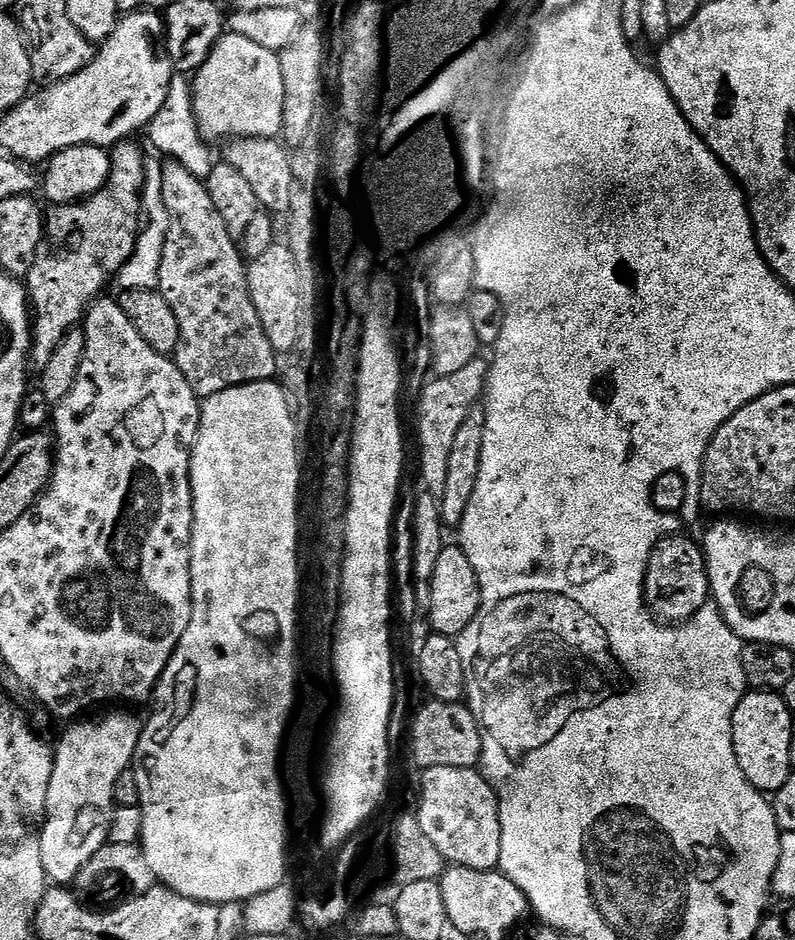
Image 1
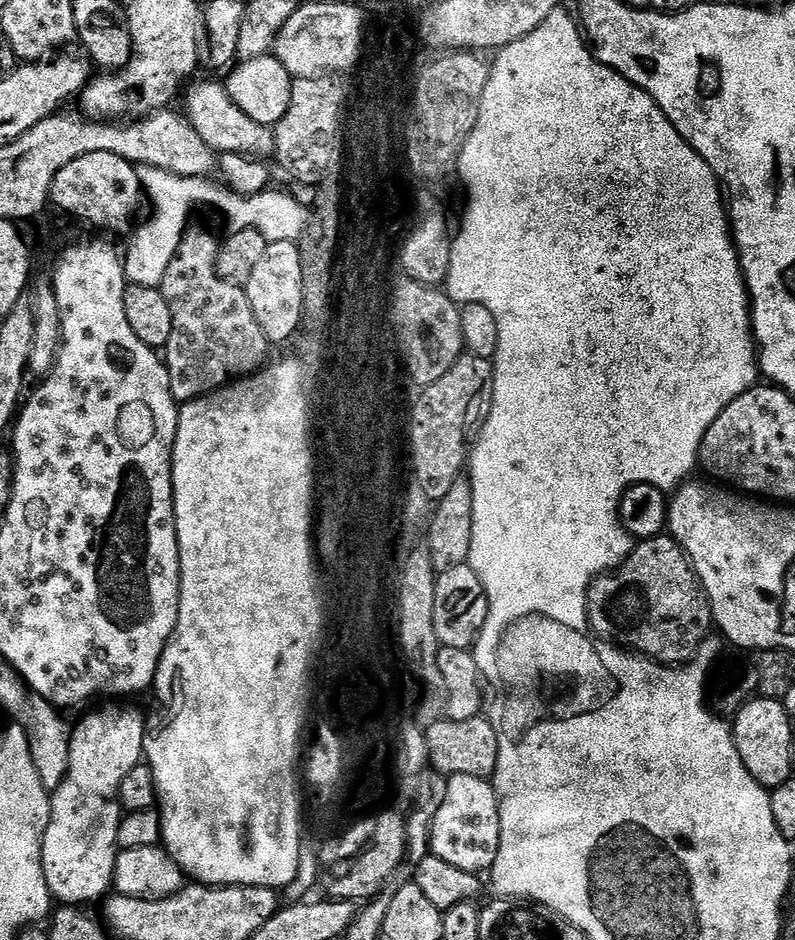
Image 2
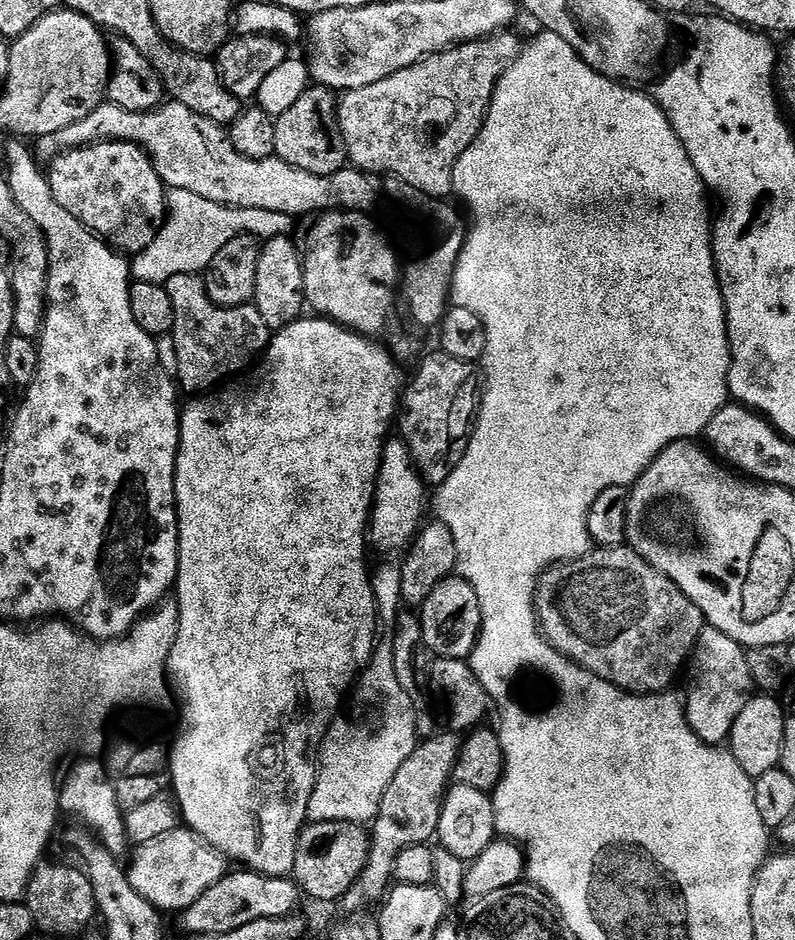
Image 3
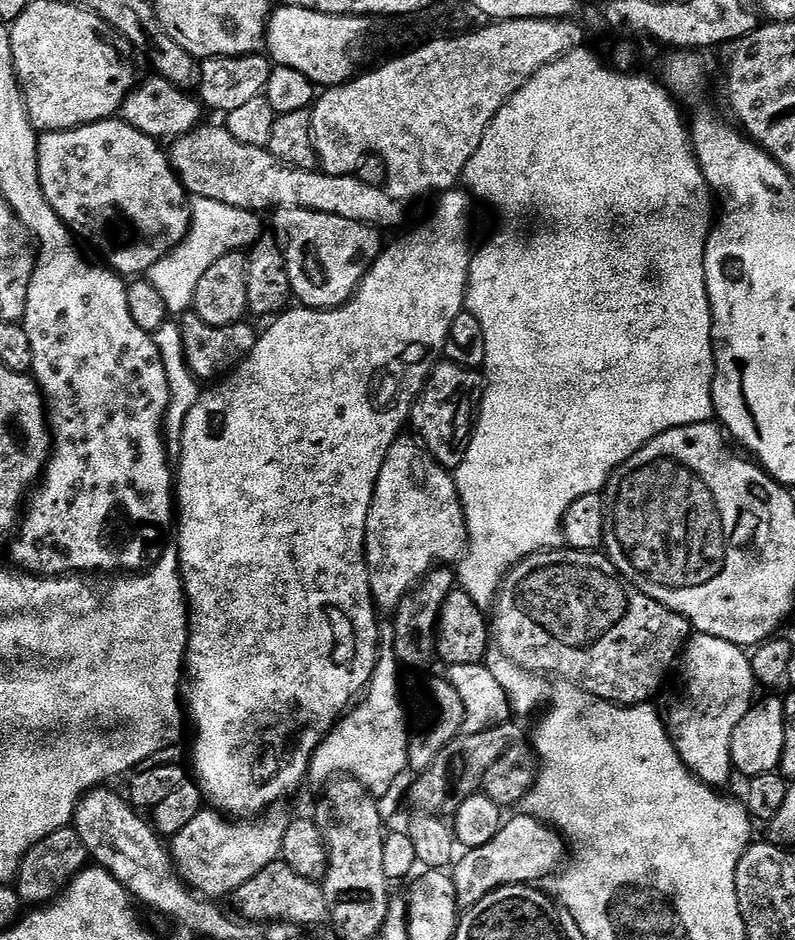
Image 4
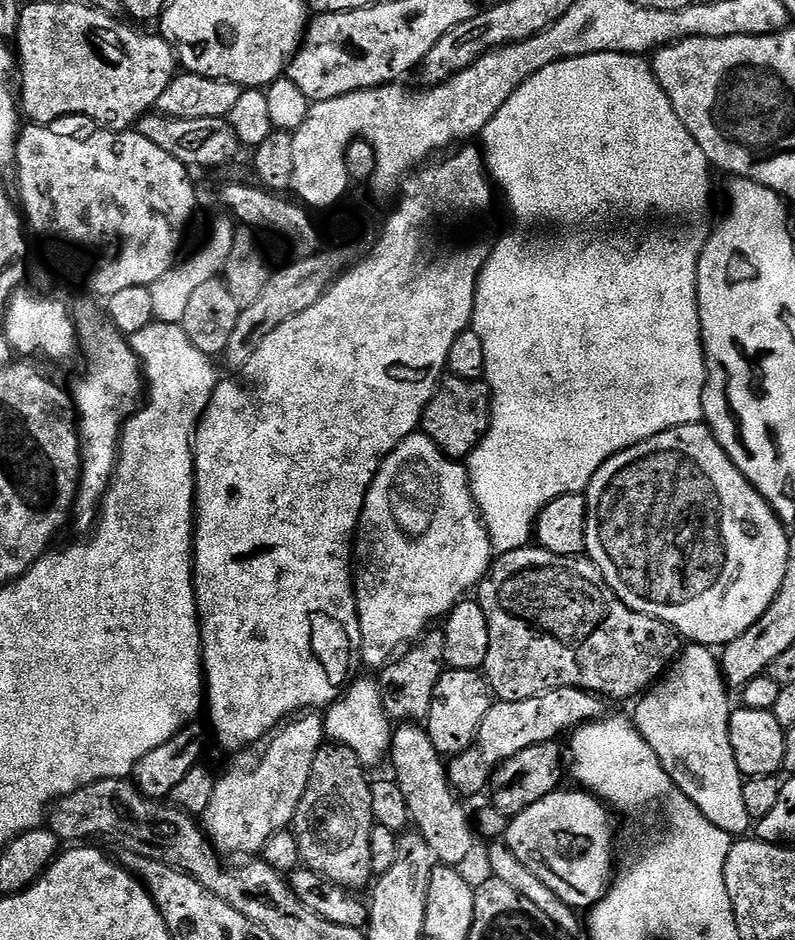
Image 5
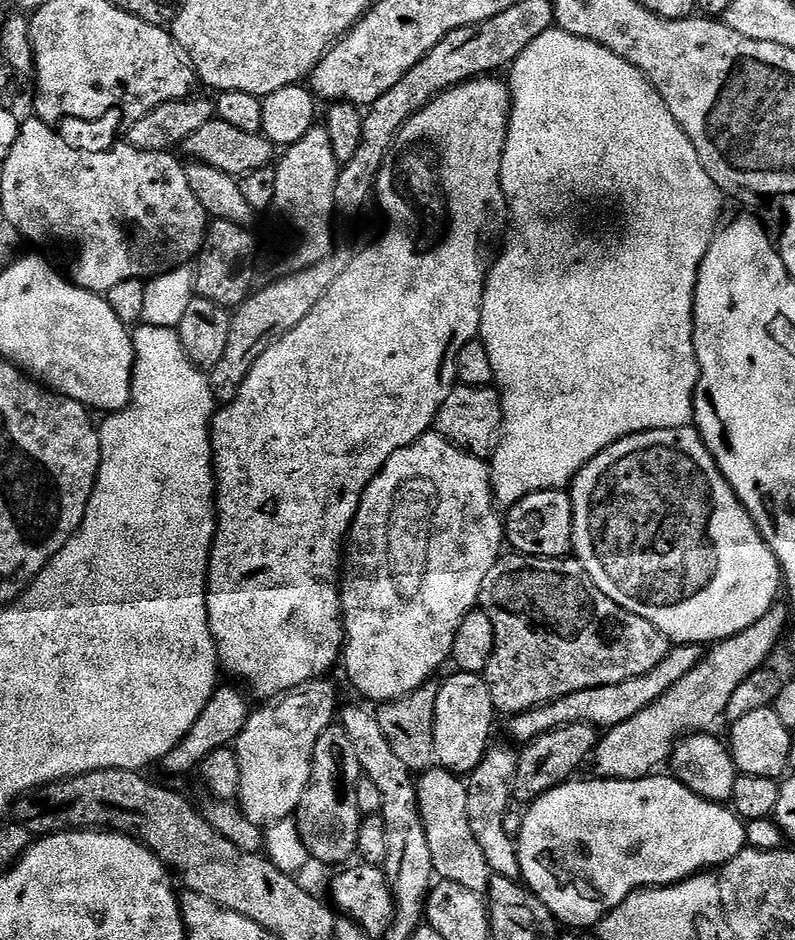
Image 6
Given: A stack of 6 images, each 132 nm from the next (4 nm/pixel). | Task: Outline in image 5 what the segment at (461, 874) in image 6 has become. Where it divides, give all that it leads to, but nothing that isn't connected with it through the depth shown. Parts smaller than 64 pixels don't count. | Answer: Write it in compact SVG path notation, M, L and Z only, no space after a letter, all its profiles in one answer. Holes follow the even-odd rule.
M412 722L401 723L391 735L388 756L396 768L394 779L406 797L411 821L420 835L426 838L433 857L449 867L460 866L471 854L476 834L472 829L470 816L468 820L468 814L461 805L461 799L452 791L447 765L430 741L427 729Z

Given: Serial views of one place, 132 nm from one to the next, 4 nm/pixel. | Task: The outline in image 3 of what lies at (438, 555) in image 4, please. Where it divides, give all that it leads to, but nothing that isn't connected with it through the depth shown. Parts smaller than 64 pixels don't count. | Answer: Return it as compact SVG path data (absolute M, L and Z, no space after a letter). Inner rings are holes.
M392 438L384 445L380 459L380 472L376 475L376 494L370 513L370 540L384 552L400 552L411 545L425 523L430 492L416 469L416 463L408 452L403 439Z

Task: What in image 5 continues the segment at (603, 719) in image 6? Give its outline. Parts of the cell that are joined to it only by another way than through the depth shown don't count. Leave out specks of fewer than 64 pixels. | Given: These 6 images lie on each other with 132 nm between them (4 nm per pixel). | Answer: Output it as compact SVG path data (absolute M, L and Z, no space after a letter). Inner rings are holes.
M555 688L549 692L538 694L534 698L522 698L522 702L496 700L490 706L490 710L486 710L486 718L482 718L482 726L472 745L447 761L448 780L452 791L460 798L480 796L483 792L485 795L493 772L500 767L502 762L514 758L514 754L522 754L522 750L530 750L530 746L538 746L542 742L551 740L559 741L563 732L571 733L584 724L591 724L601 719L605 715L604 707L606 704L601 697L595 696L593 692L584 692L580 688Z

